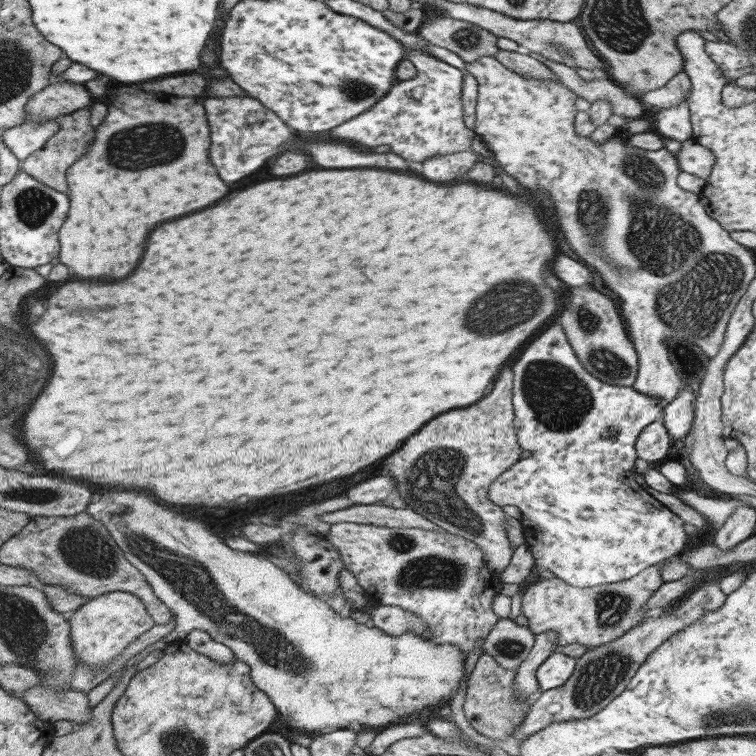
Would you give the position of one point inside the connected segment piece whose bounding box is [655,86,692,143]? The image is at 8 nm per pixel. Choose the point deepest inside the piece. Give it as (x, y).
(673, 123)

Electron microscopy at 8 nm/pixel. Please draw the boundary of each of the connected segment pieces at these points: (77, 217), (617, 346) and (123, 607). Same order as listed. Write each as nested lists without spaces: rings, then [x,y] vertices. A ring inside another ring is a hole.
[[[223,76],[210,78],[208,91],[196,97],[137,92],[106,101],[107,114],[94,128],[93,142],[87,148],[89,152],[65,170],[69,210],[58,230],[59,262],[67,266],[73,276],[79,280],[119,280],[129,276],[143,254],[147,234],[159,222],[211,206],[227,194],[227,186],[217,178],[207,156],[210,138],[203,104],[208,94],[243,96],[247,92],[228,76]]]
[[[591,286],[573,287],[568,292],[569,304],[561,312],[561,328],[581,366],[604,384],[631,387],[638,369],[635,348],[623,329],[613,302]]]
[[[111,591],[91,597],[71,614],[67,615],[69,623],[69,641],[75,654],[75,660],[85,663],[95,674],[105,672],[105,667],[121,655],[121,651],[143,635],[154,625],[153,619],[143,603],[133,593]]]

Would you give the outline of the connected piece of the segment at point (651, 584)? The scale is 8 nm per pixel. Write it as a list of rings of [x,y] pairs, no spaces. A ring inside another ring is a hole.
[[[653,565],[631,578],[587,588],[571,586],[555,577],[539,578],[522,588],[520,611],[527,618],[527,628],[534,635],[553,630],[557,634],[559,646],[577,642],[591,649],[610,643],[645,619],[646,615],[645,612],[641,612],[641,605],[663,583],[659,567],[661,566]]]

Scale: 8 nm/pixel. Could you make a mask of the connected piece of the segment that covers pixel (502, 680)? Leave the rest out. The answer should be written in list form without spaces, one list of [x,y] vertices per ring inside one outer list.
[[[484,652],[477,659],[470,672],[463,696],[463,716],[477,733],[494,740],[505,740],[517,733],[519,724],[529,708],[528,700],[517,700],[511,685],[517,670],[503,670],[495,660]]]

